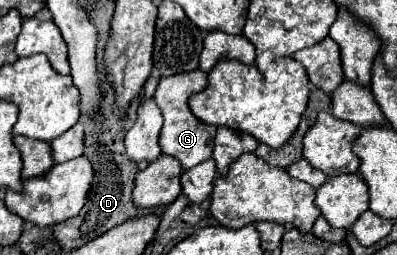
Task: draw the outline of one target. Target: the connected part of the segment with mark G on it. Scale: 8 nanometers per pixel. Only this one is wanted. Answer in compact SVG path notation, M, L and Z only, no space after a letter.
M192 70L192 72L162 78L154 92L154 102L158 104L158 108L162 110L162 116L164 116L164 124L162 124L162 132L160 132L160 148L164 154L180 160L180 164L186 170L212 156L216 128L208 126L208 124L200 122L196 116L192 116L188 102L186 102L194 92L200 92L204 86L206 86L206 72Z

